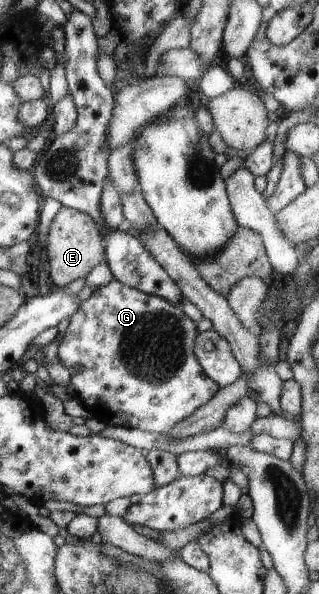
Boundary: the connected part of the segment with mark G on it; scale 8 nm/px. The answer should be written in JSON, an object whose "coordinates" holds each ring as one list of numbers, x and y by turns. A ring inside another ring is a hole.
{"coordinates":[[113,278,102,287,96,288,90,298,82,300,77,312,70,316,70,324,65,331,65,336,58,343,58,359,65,368,73,372,70,386,75,390,74,394,79,401,90,412,91,418,97,418,107,425,167,435,175,424,193,414,202,404,211,400,211,397,215,396,215,393,220,389,216,382,204,374,197,357,194,355,194,340,198,332,197,322,187,317,179,304,169,302,157,295,141,292,139,289,127,286]]}

